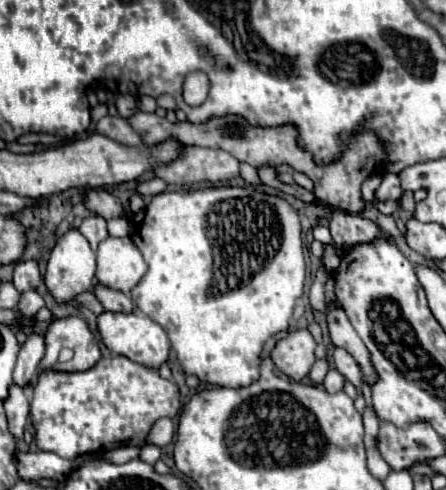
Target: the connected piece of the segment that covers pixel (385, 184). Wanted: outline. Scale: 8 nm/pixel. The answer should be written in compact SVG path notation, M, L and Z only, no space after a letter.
M384 174L382 176L382 184L376 192L376 198L380 200L400 200L402 198L402 188L400 188L400 180L396 174Z

